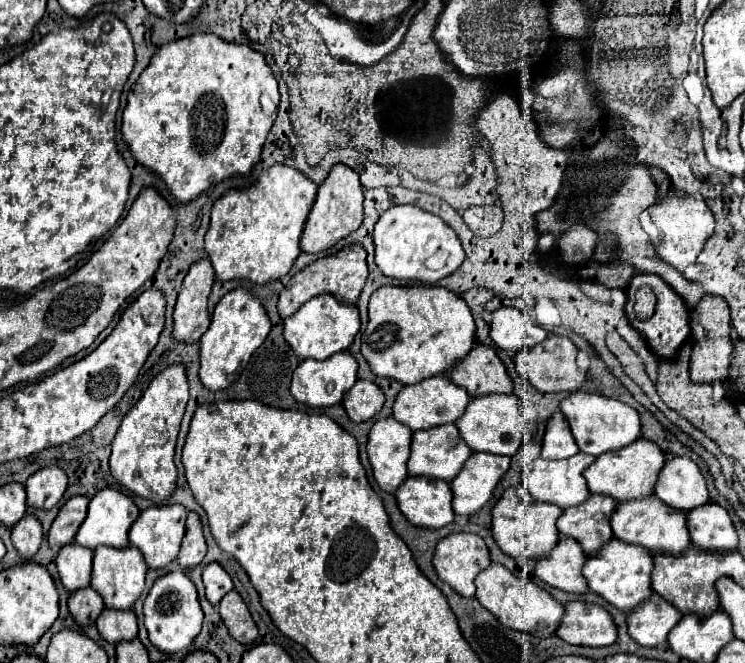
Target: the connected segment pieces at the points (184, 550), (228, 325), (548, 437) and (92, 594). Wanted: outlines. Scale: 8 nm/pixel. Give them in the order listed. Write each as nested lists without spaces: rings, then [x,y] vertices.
[[[189,512],[185,536],[183,536],[183,542],[181,542],[179,556],[177,556],[179,566],[181,568],[195,568],[205,558],[205,552],[207,552],[207,544],[205,544],[201,520],[195,512]]]
[[[235,288],[227,292],[211,314],[211,324],[207,332],[201,336],[201,350],[199,350],[199,380],[209,392],[217,392],[229,388],[239,372],[247,366],[251,354],[265,342],[271,330],[271,322],[261,306],[261,302],[251,296],[243,288]]]
[[[557,412],[549,418],[545,436],[543,436],[543,446],[541,446],[541,458],[545,460],[565,460],[571,458],[573,454],[579,452],[579,446],[569,430],[567,418]]]
[[[91,588],[77,590],[77,592],[73,592],[73,596],[69,596],[69,612],[81,628],[95,624],[95,620],[103,612],[103,608],[105,608],[105,604],[103,604],[101,596],[97,596],[97,592]]]

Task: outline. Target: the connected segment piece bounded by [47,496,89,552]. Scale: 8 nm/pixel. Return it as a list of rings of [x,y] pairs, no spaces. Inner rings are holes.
[[[75,496],[63,504],[63,508],[59,510],[55,522],[47,532],[47,542],[53,552],[61,550],[61,546],[67,546],[67,542],[73,542],[81,522],[85,520],[87,504],[89,504],[89,498],[85,496]]]

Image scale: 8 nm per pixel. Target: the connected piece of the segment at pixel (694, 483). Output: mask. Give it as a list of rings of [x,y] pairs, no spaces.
[[[685,456],[667,460],[665,470],[661,470],[655,496],[667,506],[685,512],[709,502],[705,476],[701,474],[697,462]]]

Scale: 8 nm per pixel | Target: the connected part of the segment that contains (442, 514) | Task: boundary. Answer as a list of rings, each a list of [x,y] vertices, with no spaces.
[[[409,476],[395,496],[401,512],[415,526],[445,528],[455,518],[449,482]]]

